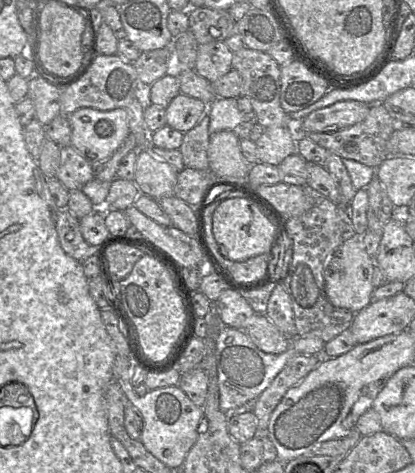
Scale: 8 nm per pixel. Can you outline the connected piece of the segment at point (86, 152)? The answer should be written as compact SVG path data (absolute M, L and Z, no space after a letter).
M79 108L67 115L71 126L71 145L90 163L96 165L112 156L129 135L125 108L100 111L93 108Z

